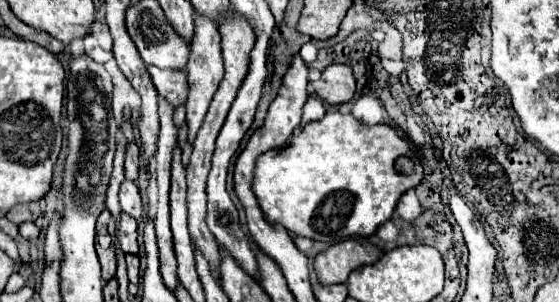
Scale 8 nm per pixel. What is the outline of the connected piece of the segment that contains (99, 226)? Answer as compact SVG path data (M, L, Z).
M104 209L99 215L96 224L96 235L107 235L112 237L114 243L116 239L116 221L108 209Z

